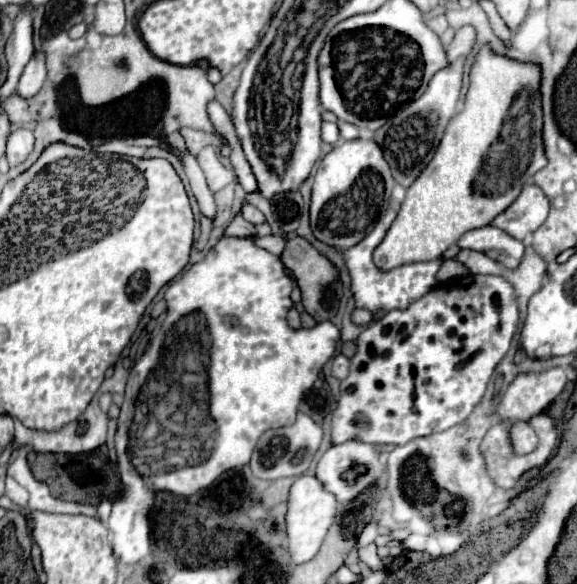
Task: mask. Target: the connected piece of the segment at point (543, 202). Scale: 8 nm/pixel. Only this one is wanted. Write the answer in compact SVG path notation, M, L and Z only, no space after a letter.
M525 185L521 195L507 207L507 211L499 213L491 223L495 227L503 227L511 237L523 241L529 233L537 231L547 219L549 199L537 185Z

